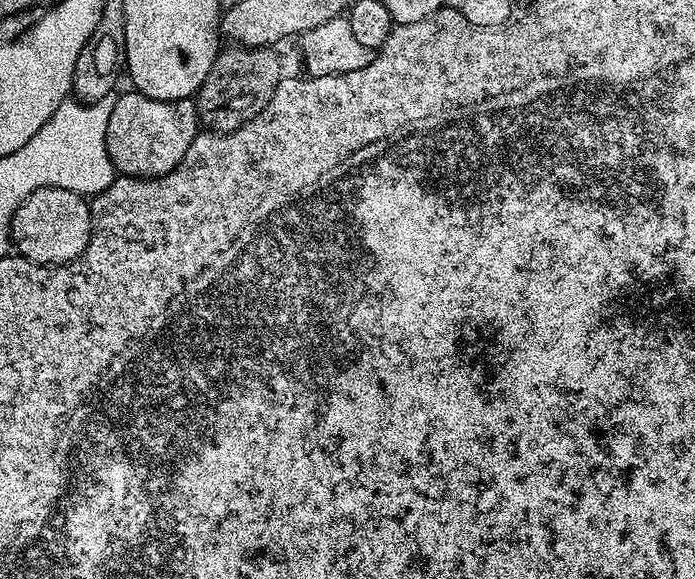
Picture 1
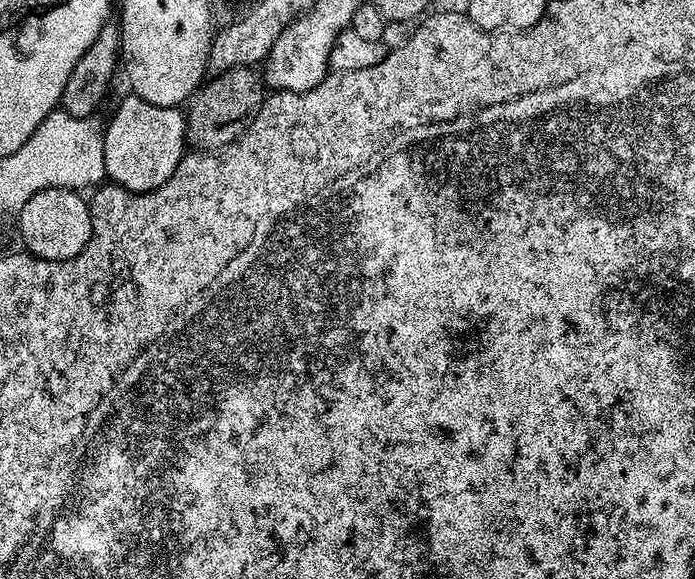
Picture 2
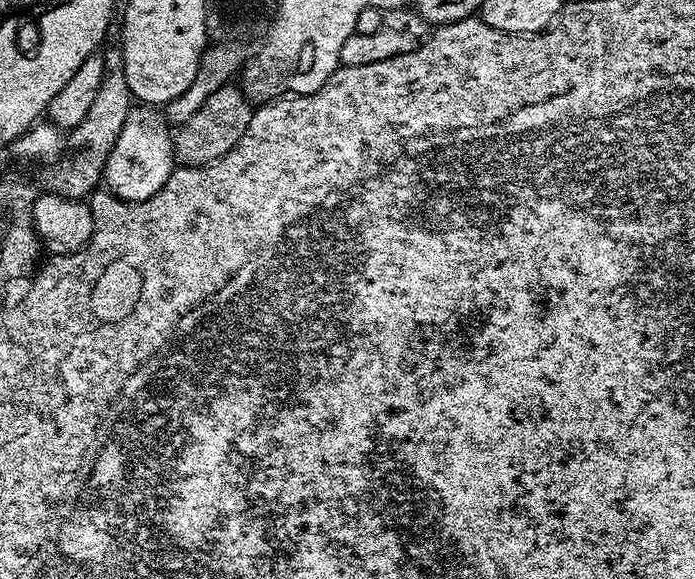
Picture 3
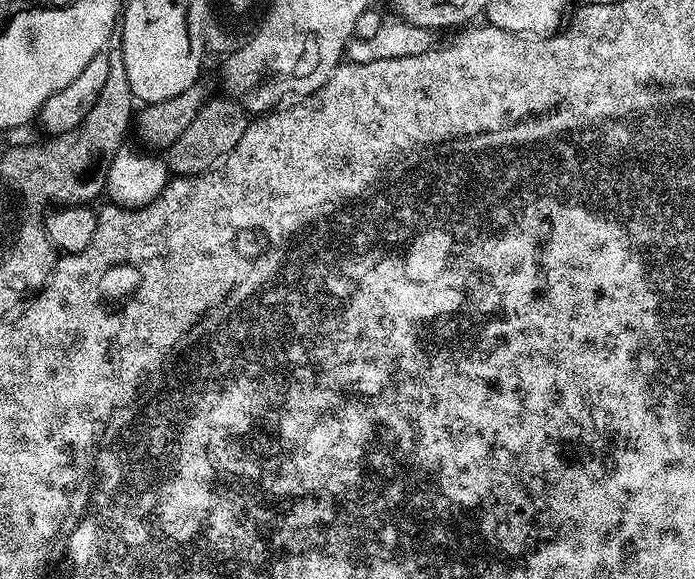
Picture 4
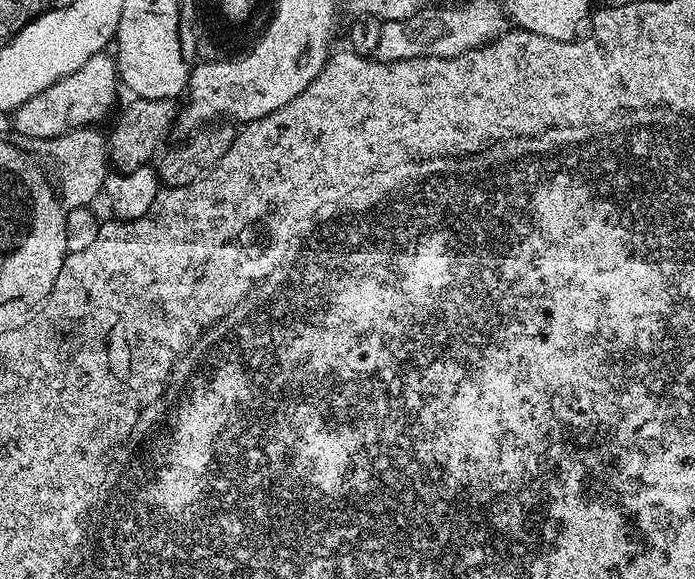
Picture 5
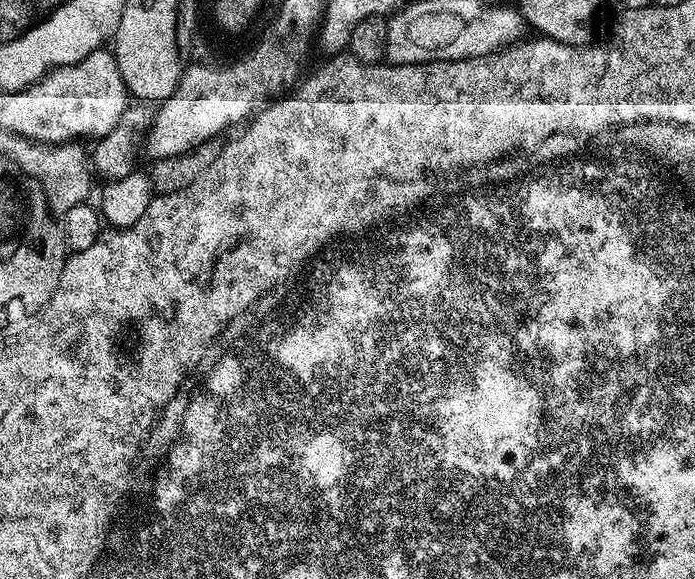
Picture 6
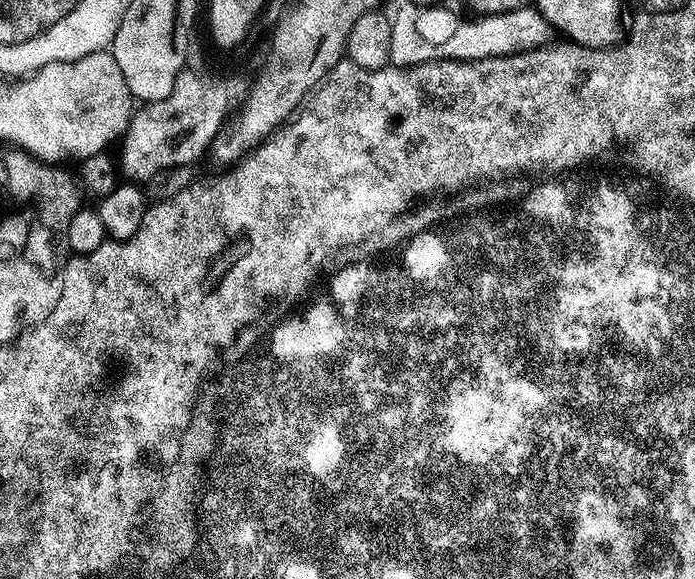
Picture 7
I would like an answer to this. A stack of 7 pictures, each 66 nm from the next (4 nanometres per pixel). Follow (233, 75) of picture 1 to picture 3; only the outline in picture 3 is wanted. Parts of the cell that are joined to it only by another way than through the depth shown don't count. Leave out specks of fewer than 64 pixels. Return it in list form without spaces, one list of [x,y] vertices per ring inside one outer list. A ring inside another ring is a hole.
[[[225,86],[214,90],[202,106],[198,106],[198,111],[194,113],[194,118],[190,122],[179,125],[174,132],[174,160],[177,165],[190,168],[200,168],[204,164],[213,164],[216,160],[221,160],[224,155],[231,150],[246,134],[246,126],[250,126],[250,118],[254,111],[254,105],[239,87]]]

